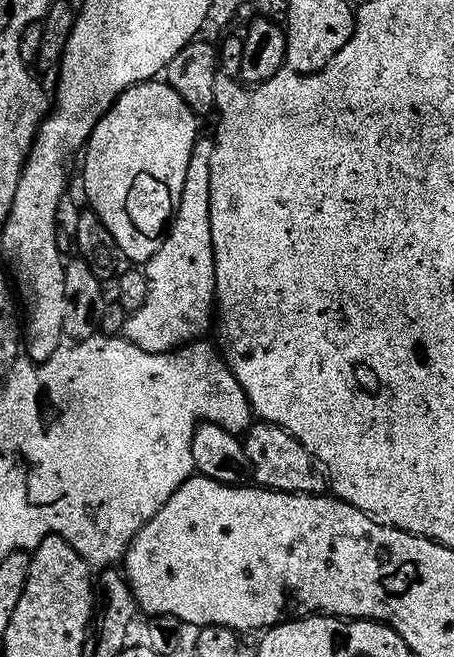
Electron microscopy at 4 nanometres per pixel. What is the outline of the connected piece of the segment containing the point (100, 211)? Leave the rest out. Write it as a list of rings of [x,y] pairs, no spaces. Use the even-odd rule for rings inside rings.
[[[145,82],[135,84],[133,88],[127,90],[114,101],[110,111],[105,114],[98,122],[98,126],[92,131],[92,137],[88,140],[84,156],[84,192],[88,195],[91,211],[98,214],[98,218],[102,218],[102,222],[106,222],[106,230],[110,230],[110,234],[114,234],[114,242],[118,249],[119,255],[124,256],[136,266],[147,265],[149,260],[154,258],[154,254],[158,254],[160,245],[163,244],[165,235],[176,218],[176,208],[182,202],[182,190],[186,187],[186,170],[190,170],[190,158],[196,149],[196,141],[201,139],[202,132],[198,125],[198,117],[196,113],[190,110],[190,106],[186,106],[186,102],[182,102],[182,94],[178,94],[178,90],[174,90],[167,82]]]

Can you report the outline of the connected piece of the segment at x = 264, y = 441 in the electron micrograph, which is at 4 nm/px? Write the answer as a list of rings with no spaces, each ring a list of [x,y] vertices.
[[[257,427],[243,437],[250,476],[259,487],[267,488],[269,492],[292,492],[296,496],[322,496],[329,491],[330,485],[324,469],[310,454],[310,450],[298,442],[298,438],[294,438],[284,428],[260,427],[264,428]]]

